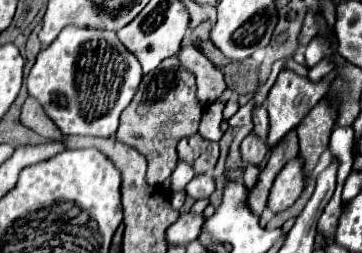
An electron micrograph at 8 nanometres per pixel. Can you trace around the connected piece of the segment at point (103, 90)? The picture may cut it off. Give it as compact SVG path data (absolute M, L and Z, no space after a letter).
M67 26L61 30L57 40L53 40L51 46L39 52L37 62L33 64L27 76L27 88L29 88L29 94L41 102L47 116L55 122L55 126L65 136L83 134L83 136L107 136L109 138L117 132L119 116L125 110L125 106L133 100L141 78L143 78L143 70L141 70L139 60L119 42L115 32Z

